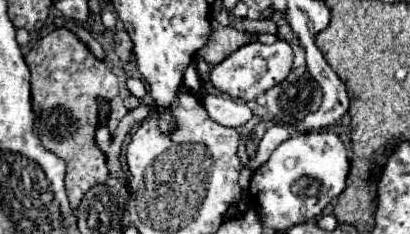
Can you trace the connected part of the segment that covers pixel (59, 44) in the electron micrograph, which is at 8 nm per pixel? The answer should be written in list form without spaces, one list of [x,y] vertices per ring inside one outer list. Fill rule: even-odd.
[[[56,28],[48,36],[40,38],[36,46],[30,50],[26,56],[26,64],[30,68],[30,86],[32,86],[32,108],[36,114],[34,120],[34,132],[40,138],[42,146],[62,158],[66,162],[66,194],[70,200],[70,206],[76,208],[86,194],[90,186],[96,184],[106,184],[108,180],[108,168],[106,168],[106,154],[98,148],[94,134],[98,126],[98,100],[110,100],[118,94],[118,78],[116,74],[78,40],[70,30],[66,28]]]

